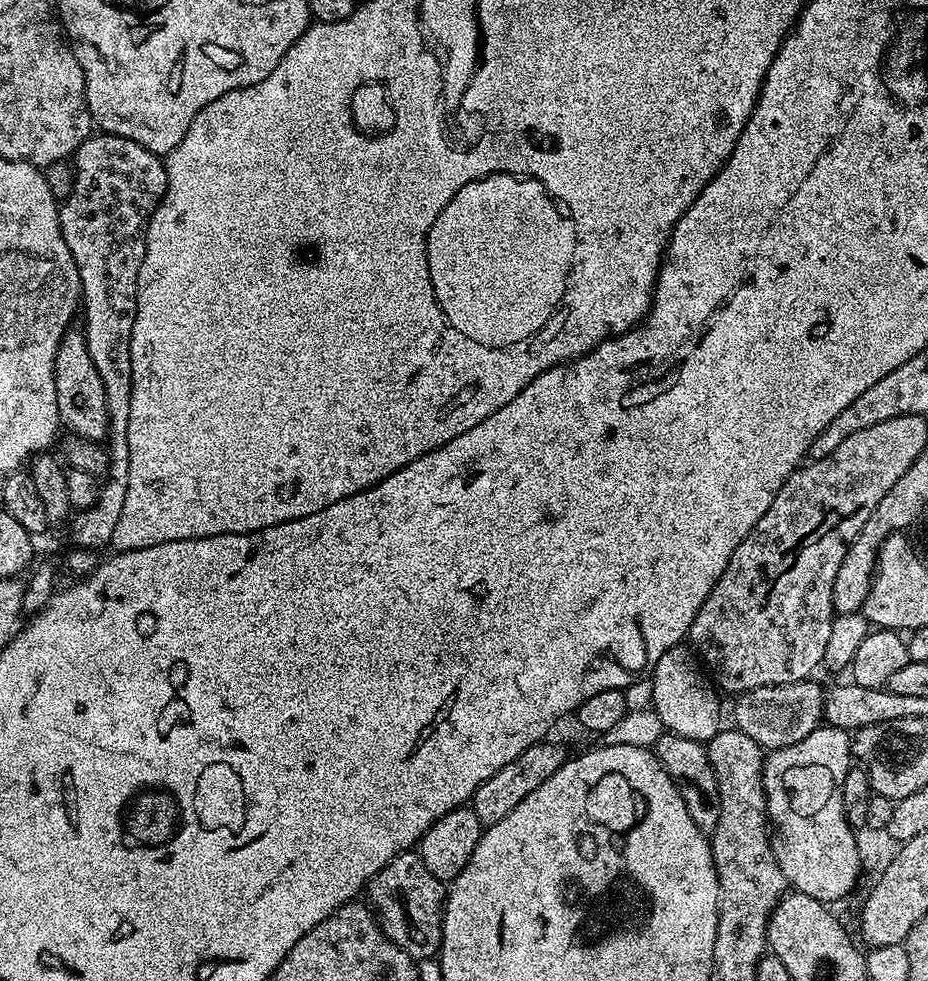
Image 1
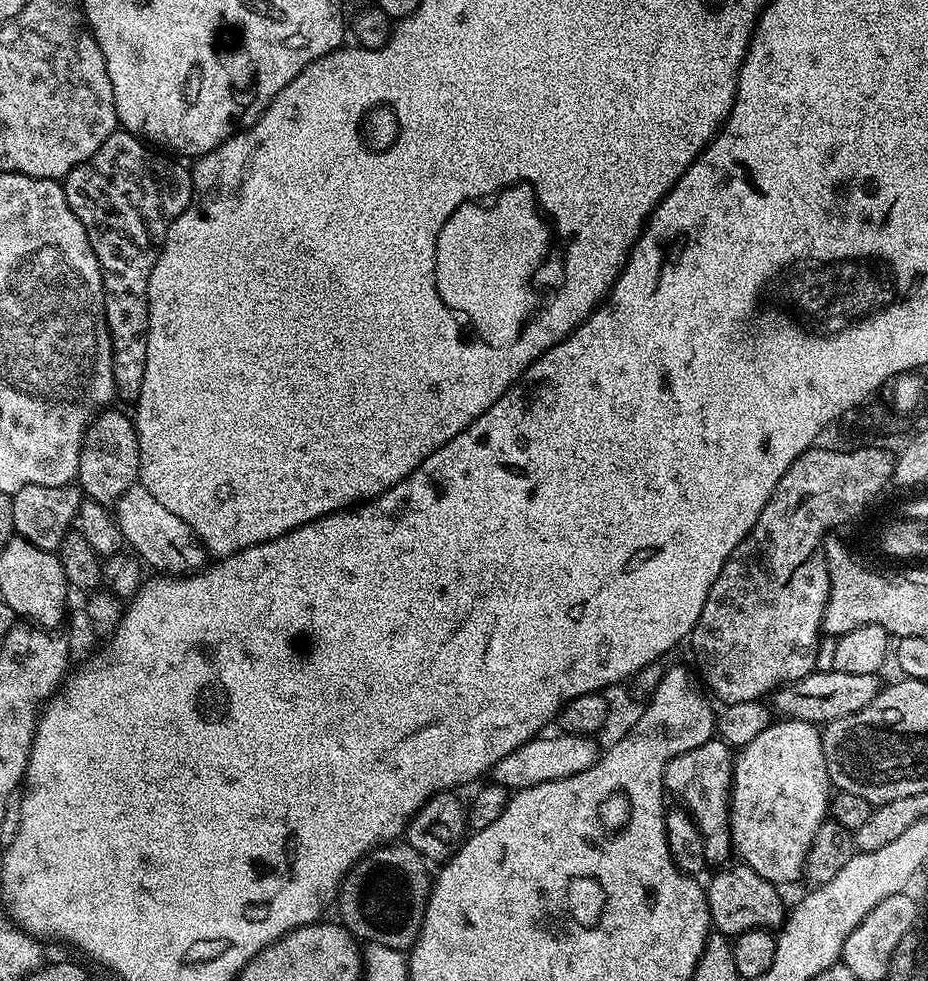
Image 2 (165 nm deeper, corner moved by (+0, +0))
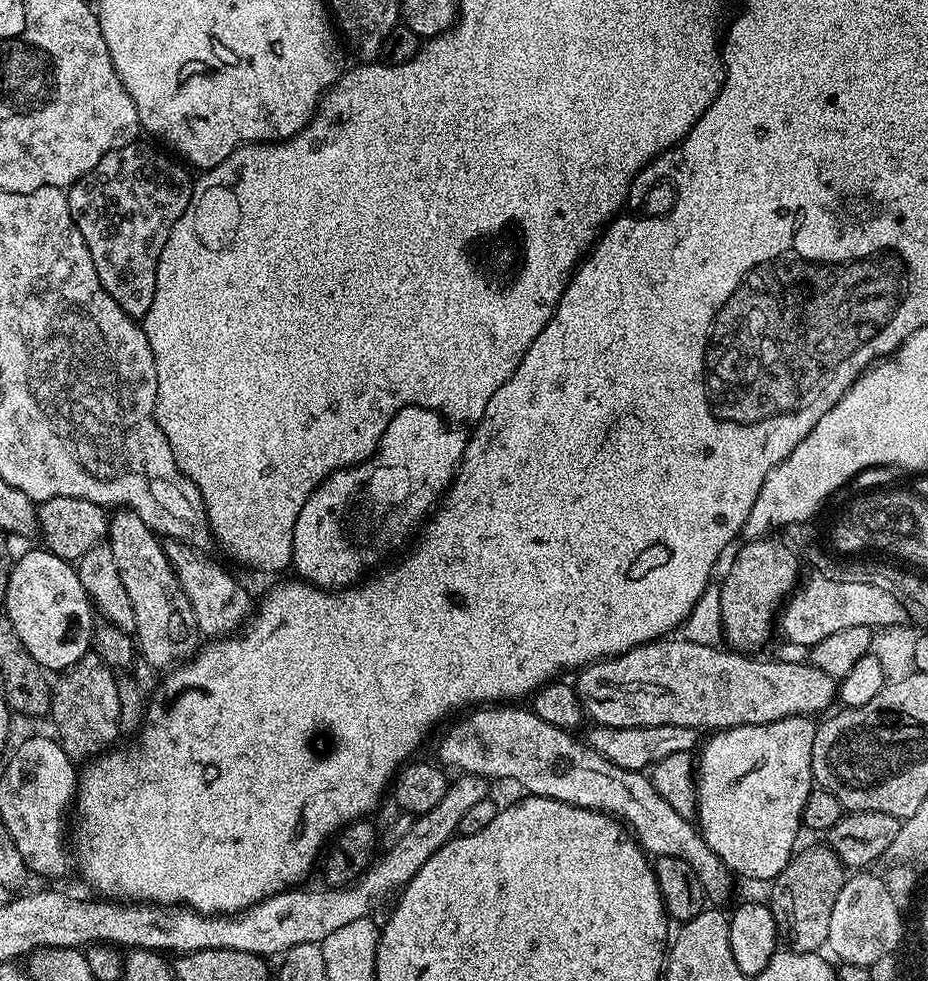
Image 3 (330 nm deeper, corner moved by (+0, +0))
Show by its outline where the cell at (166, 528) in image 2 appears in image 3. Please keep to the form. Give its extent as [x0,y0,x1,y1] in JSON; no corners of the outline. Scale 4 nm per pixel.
[164,539,254,638]

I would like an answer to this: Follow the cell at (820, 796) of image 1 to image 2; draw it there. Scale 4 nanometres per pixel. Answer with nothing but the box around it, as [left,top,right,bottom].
[729,718,830,884]

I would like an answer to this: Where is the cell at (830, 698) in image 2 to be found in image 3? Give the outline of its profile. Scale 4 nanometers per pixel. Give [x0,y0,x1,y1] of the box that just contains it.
[574,638,838,730]

